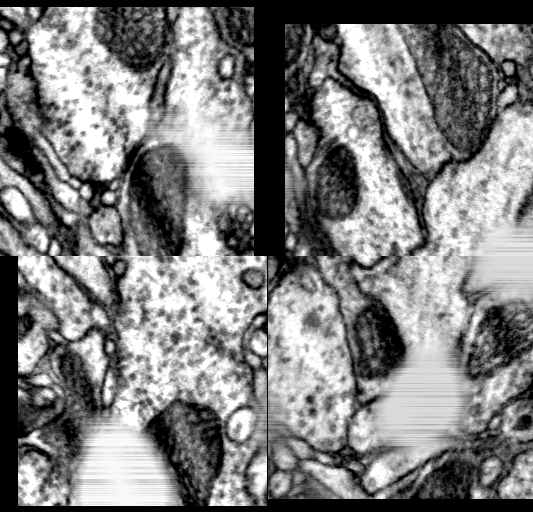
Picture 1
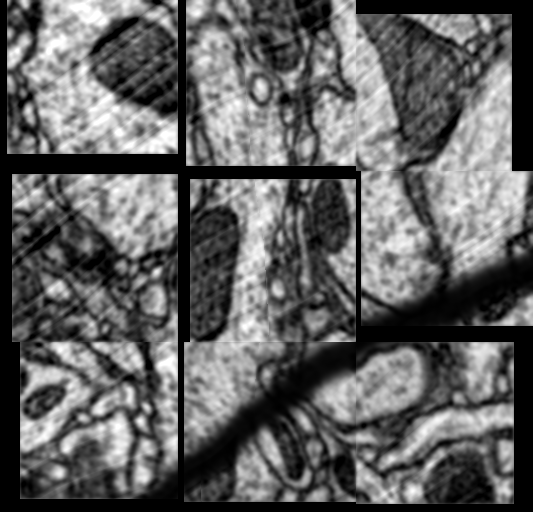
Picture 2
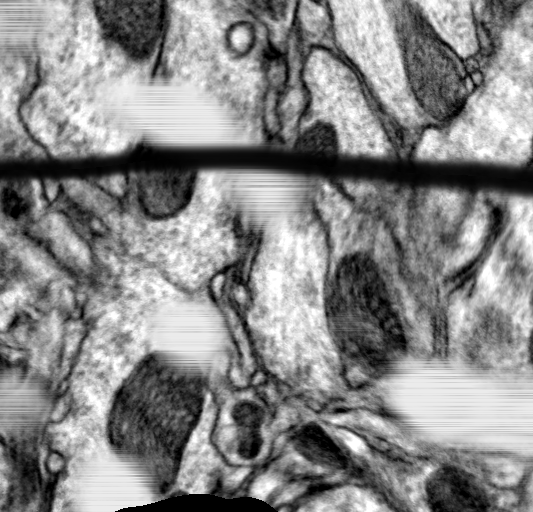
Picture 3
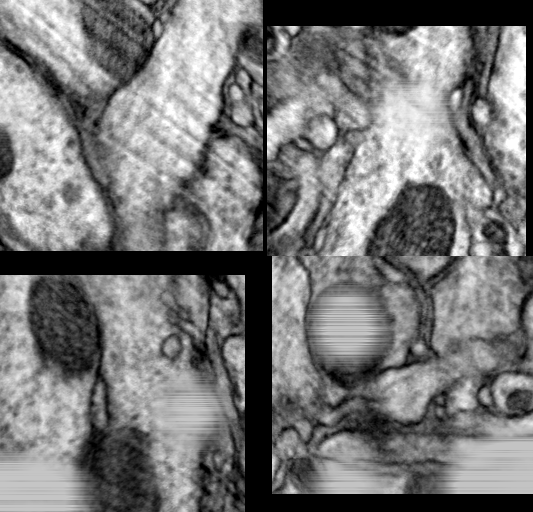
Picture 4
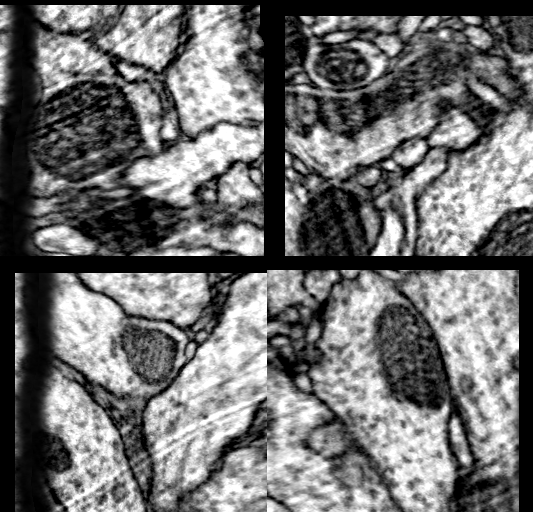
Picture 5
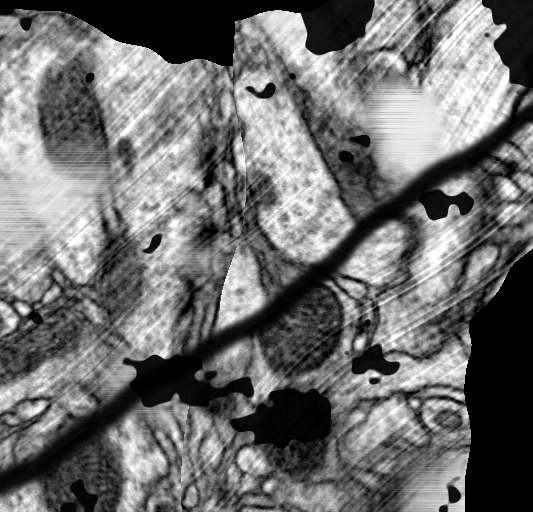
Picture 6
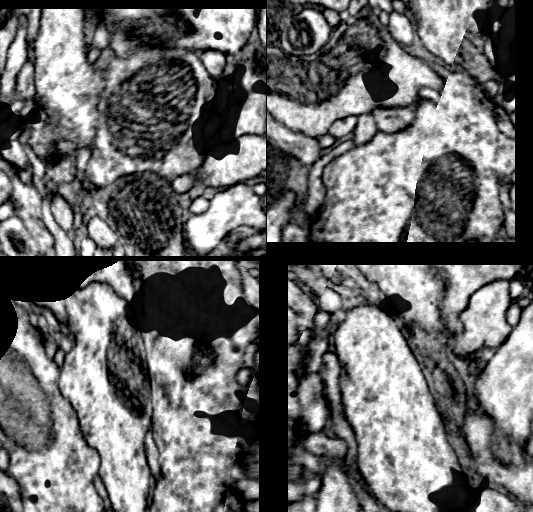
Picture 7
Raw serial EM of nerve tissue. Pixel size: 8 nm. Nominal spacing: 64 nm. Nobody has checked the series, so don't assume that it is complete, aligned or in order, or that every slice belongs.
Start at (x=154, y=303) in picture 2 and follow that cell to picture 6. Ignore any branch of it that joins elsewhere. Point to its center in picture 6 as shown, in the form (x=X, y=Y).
(x=92, y=311)

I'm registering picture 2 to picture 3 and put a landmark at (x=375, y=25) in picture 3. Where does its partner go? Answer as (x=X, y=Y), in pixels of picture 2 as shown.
(x=362, y=64)

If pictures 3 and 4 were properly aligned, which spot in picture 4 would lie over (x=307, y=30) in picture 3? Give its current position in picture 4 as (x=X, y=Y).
(x=219, y=326)

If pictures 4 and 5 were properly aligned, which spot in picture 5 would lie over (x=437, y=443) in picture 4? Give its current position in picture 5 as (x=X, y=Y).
(x=214, y=229)

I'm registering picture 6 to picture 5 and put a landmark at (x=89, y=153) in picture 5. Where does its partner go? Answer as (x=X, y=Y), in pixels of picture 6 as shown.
(x=301, y=348)

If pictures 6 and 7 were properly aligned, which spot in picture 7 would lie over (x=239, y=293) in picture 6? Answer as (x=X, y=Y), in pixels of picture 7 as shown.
(x=61, y=47)

